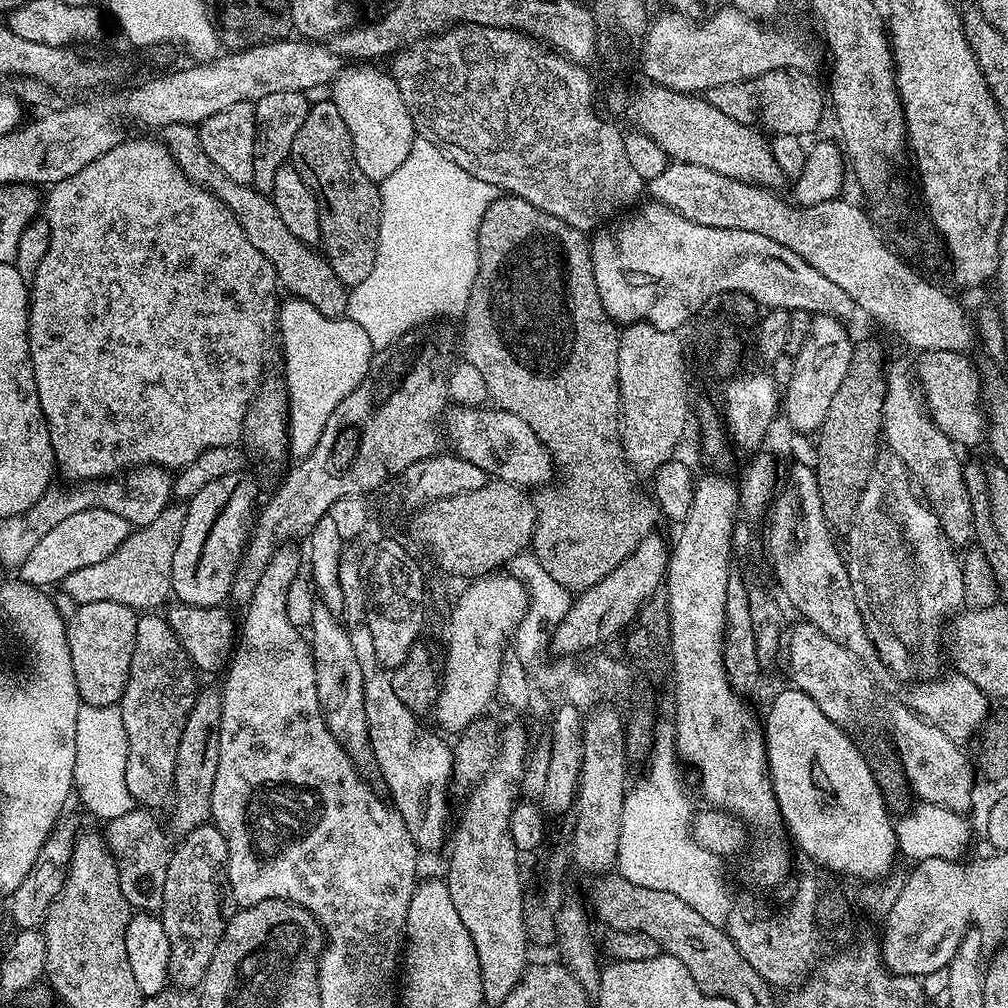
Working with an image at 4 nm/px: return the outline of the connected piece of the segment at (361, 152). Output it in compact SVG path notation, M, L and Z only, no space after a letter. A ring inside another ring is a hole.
M376 66L345 67L330 85L330 99L338 106L338 114L342 114L342 122L346 122L346 130L350 130L350 138L354 146L354 158L366 174L366 178L383 182L406 162L406 154L410 154L410 146L417 140L416 127L410 118L410 110L406 110L406 102L402 102L402 94L395 80L387 71L379 72Z

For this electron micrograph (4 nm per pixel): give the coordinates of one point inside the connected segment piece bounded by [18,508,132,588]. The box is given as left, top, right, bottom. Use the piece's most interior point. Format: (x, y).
(89, 536)

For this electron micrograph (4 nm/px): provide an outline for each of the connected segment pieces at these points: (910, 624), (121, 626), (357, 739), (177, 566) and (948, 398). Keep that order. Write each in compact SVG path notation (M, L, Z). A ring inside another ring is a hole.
M888 450L881 451L873 461L846 531L848 545L843 545L842 555L848 565L848 577L852 583L858 614L862 616L868 641L876 648L879 663L884 663L896 676L911 668L916 672L924 672L920 674L931 673L928 671L936 664L932 656L939 652L941 655L942 652L942 629L946 618L964 604L964 570L961 561L956 561L952 553L952 546L941 528L939 518L918 495L913 478L909 476L903 462Z
M90 602L79 605L76 613L67 617L70 662L74 662L74 682L81 701L90 706L119 705L130 674L130 658L134 658L134 634L138 619L137 609L118 602Z
M324 602L317 603L314 610L310 643L324 721L349 756L360 762L364 759L367 761L370 756L370 743L366 726L366 702L362 694L362 666L358 666L354 646L350 646L347 627L342 623L341 617L337 613L335 616Z
M245 470L216 478L198 490L187 503L182 538L174 552L172 575L172 590L179 603L215 608L229 599L232 579L250 539L247 520L253 519L257 507L256 480L250 473Z
M938 350L937 352L921 352L915 358L917 359L916 362L914 361L915 381L920 387L921 394L924 396L924 401L927 404L928 414L931 416L933 422L937 424L942 434L946 434L946 438L952 441L952 443L956 446L962 446L962 444L965 444L966 447L972 448L975 446L975 444L983 445L986 440L986 417L984 414L984 409L982 407L982 397L980 394L981 381L978 379L978 372L975 372L975 370L972 369L971 362L967 360L969 357L962 352L951 352L950 350Z

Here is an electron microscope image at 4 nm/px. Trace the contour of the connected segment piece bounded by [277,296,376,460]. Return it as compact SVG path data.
M293 296L287 299L283 299L277 309L277 331L284 356L282 379L288 396L289 455L297 460L304 459L313 452L330 414L366 379L376 349L367 337L366 330L347 316L328 317L304 299Z

